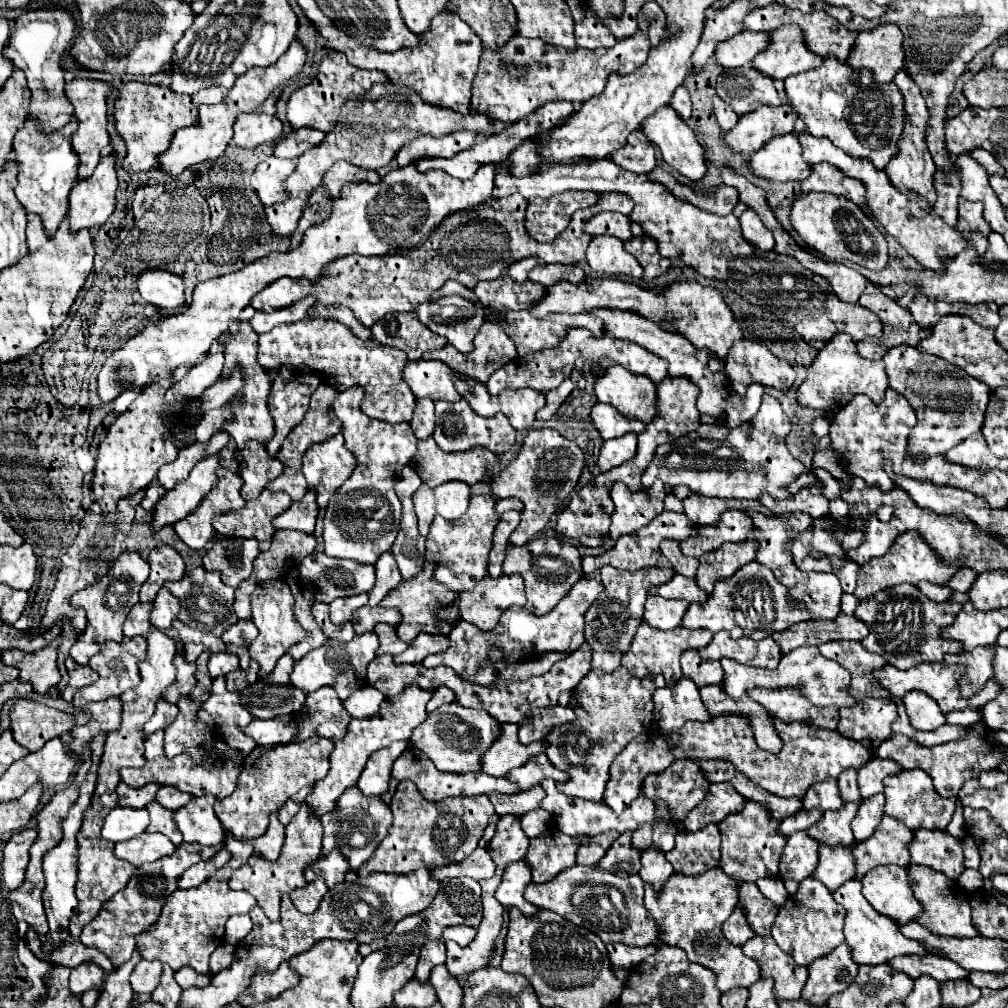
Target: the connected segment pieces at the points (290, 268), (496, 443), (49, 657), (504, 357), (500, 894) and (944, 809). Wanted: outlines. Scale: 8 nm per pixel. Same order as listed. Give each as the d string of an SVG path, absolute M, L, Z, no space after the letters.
M409 163L405 167L391 169L377 185L369 185L369 181L345 185L341 189L341 197L333 201L331 215L323 223L309 227L297 249L269 253L241 271L201 281L193 291L193 303L187 311L147 325L121 349L113 351L97 377L101 401L111 403L125 389L131 389L133 385L143 387L149 375L161 377L163 371L195 365L209 351L211 341L221 337L229 325L237 321L239 313L249 305L253 295L281 277L305 277L309 281L317 281L323 277L327 265L337 257L351 253L365 257L385 255L417 245L447 213L489 201L493 197L493 177L497 175L497 169L501 169L501 165L481 165L471 179L455 179L439 169L417 173L413 163Z
M465 399L457 403L449 401L435 401L435 413L437 413L437 425L433 439L445 453L457 453L457 451L467 451L473 447L485 447L493 453L505 453L515 445L515 429L509 425L509 419L505 415L497 415L493 419L477 417L473 409L469 409L469 403Z
M43 647L37 653L21 653L17 649L9 649L3 653L3 663L19 667L19 679L31 681L37 693L47 693L61 681L61 673L57 667L57 647Z
M486 321L474 338L474 349L471 353L461 353L453 349L453 345L445 345L441 349L427 351L423 357L439 359L451 369L485 383L493 371L513 361L513 357L517 357L517 351L515 343L505 335L500 325Z
M525 861L511 863L505 869L505 873L503 873L503 881L501 881L499 889L495 891L495 897L497 897L497 901L505 909L517 907L521 913L531 917L539 909L535 905L531 905L529 901L525 901L525 897L523 897L523 891L527 889L529 883L531 883L531 869L529 869L529 865Z
M921 769L889 775L889 777L885 777L883 785L885 785L885 799L887 799L885 815L901 821L911 831L917 831L917 829L933 829L933 831L941 829L943 831L955 813L957 799L939 797L933 789L931 777L925 775L925 771L921 771Z

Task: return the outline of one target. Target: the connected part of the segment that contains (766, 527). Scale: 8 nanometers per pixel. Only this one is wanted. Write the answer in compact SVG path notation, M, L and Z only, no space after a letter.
M749 513L755 521L755 539L759 543L757 549L757 561L765 567L769 567L773 571L773 575L777 577L777 581L781 581L781 585L785 585L789 589L789 597L793 597L793 601L797 601L797 605L805 605L809 609L809 613L813 613L813 619L833 619L841 613L841 583L833 573L803 573L797 569L795 561L793 561L793 553L791 553L791 545L793 541L805 531L809 529L811 521L807 513L787 513L781 517L765 517L761 513Z

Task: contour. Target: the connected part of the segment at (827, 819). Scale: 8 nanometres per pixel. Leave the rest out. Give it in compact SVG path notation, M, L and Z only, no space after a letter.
M843 803L843 807L839 811L829 811L823 813L821 821L817 821L817 825L813 825L807 835L815 841L819 841L821 845L853 845L853 833L851 833L851 821L857 813L859 805L855 803Z

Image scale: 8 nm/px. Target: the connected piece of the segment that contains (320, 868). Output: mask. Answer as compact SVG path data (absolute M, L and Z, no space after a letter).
M331 851L329 855L319 857L311 867L305 869L305 879L313 881L315 877L323 877L327 887L335 887L345 881L345 873L349 871L349 863L341 855L341 851Z

